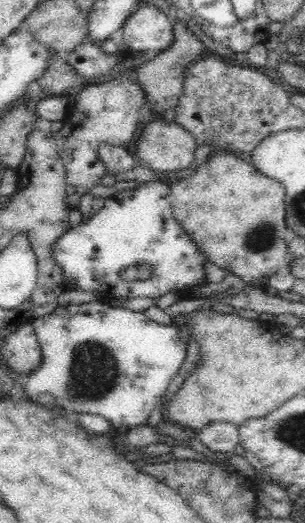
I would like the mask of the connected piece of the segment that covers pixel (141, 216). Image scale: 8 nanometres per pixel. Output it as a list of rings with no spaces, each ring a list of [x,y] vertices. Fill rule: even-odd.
[[[149,181],[140,184],[138,189],[124,189],[116,197],[106,199],[106,205],[94,215],[85,218],[80,225],[71,226],[51,248],[53,261],[60,265],[64,277],[64,286],[70,290],[80,292],[98,292],[102,295],[110,293],[119,298],[159,298],[171,290],[184,289],[186,285],[196,285],[205,280],[202,265],[209,260],[202,251],[194,245],[192,238],[188,237],[178,221],[172,217],[170,211],[170,186],[167,181]],[[136,263],[150,263],[154,275],[144,281],[124,281],[122,271],[128,265]]]

